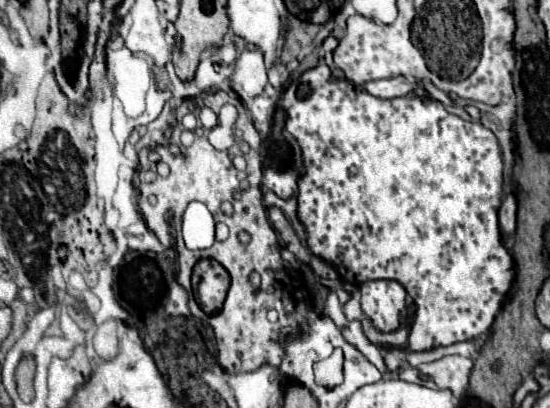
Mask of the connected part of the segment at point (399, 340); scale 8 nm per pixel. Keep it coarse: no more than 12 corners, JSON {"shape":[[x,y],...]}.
{"shape":[[368,319],[362,329],[374,345],[402,347],[408,341],[404,321],[394,333],[378,333]]}

